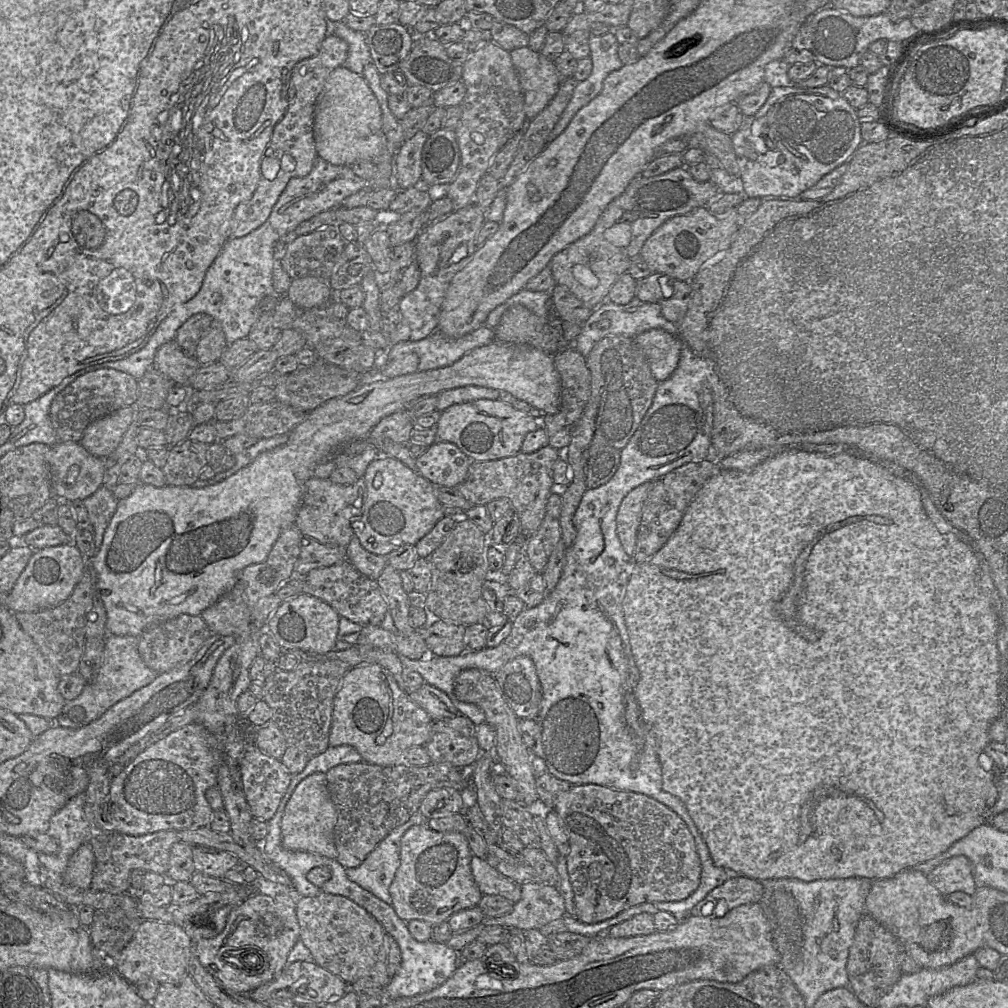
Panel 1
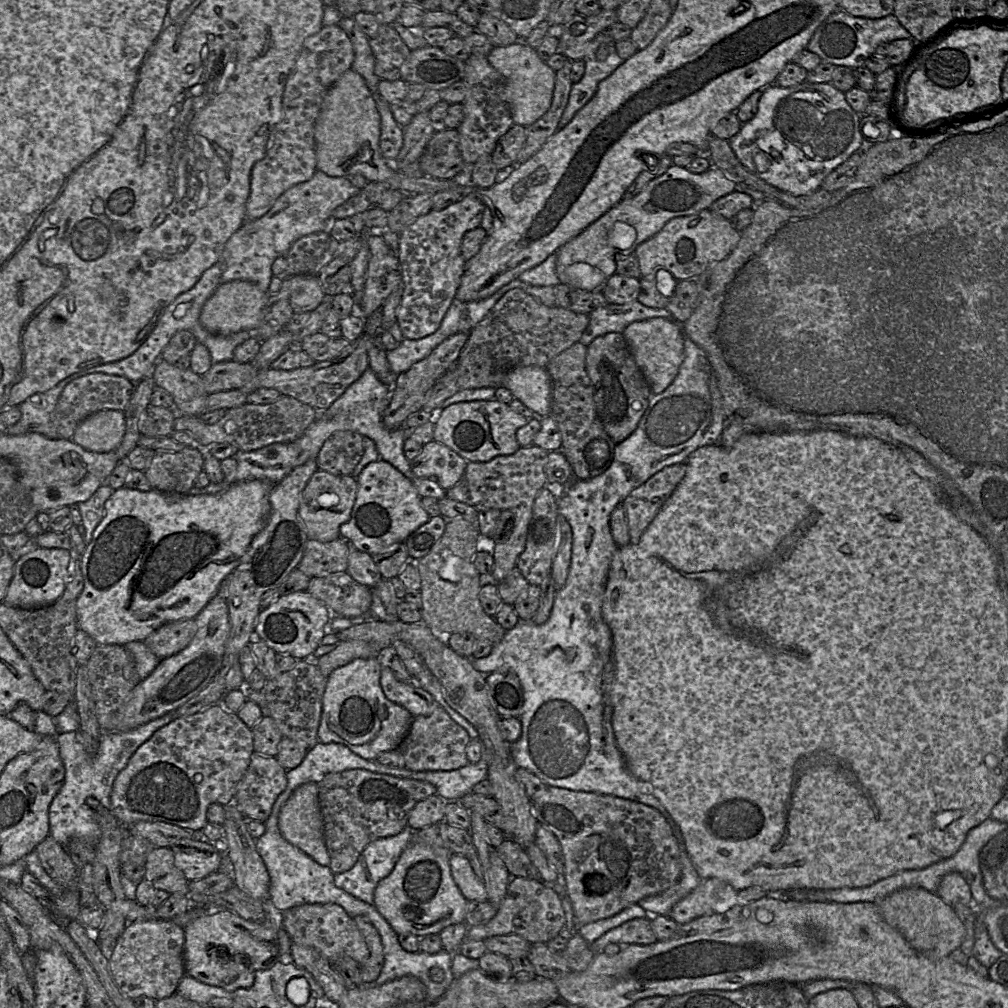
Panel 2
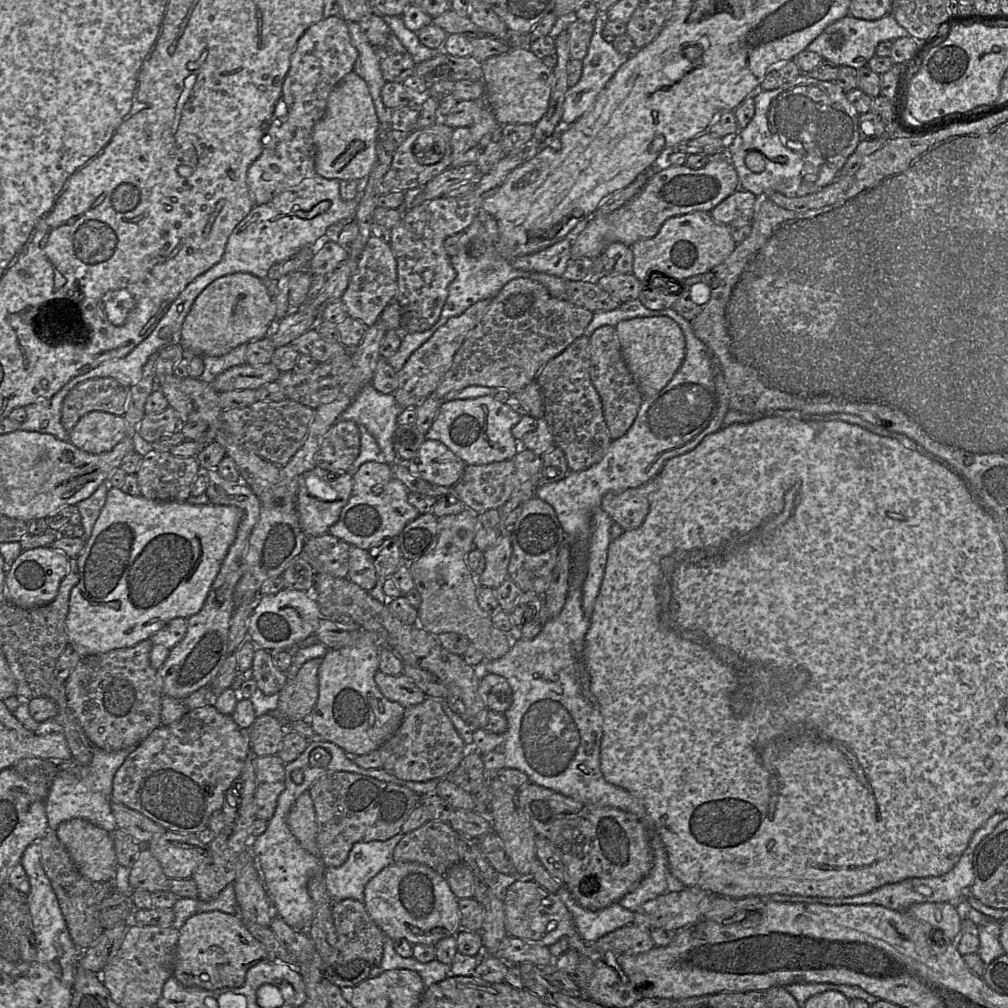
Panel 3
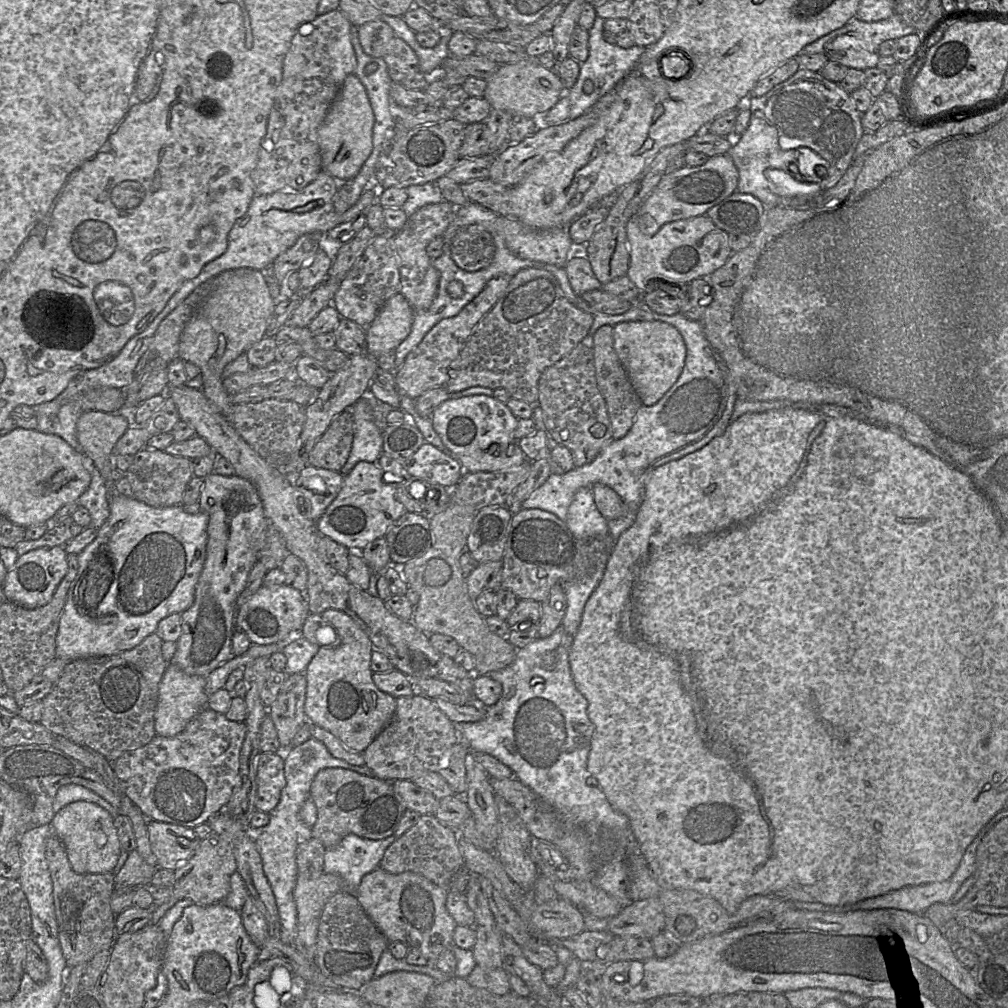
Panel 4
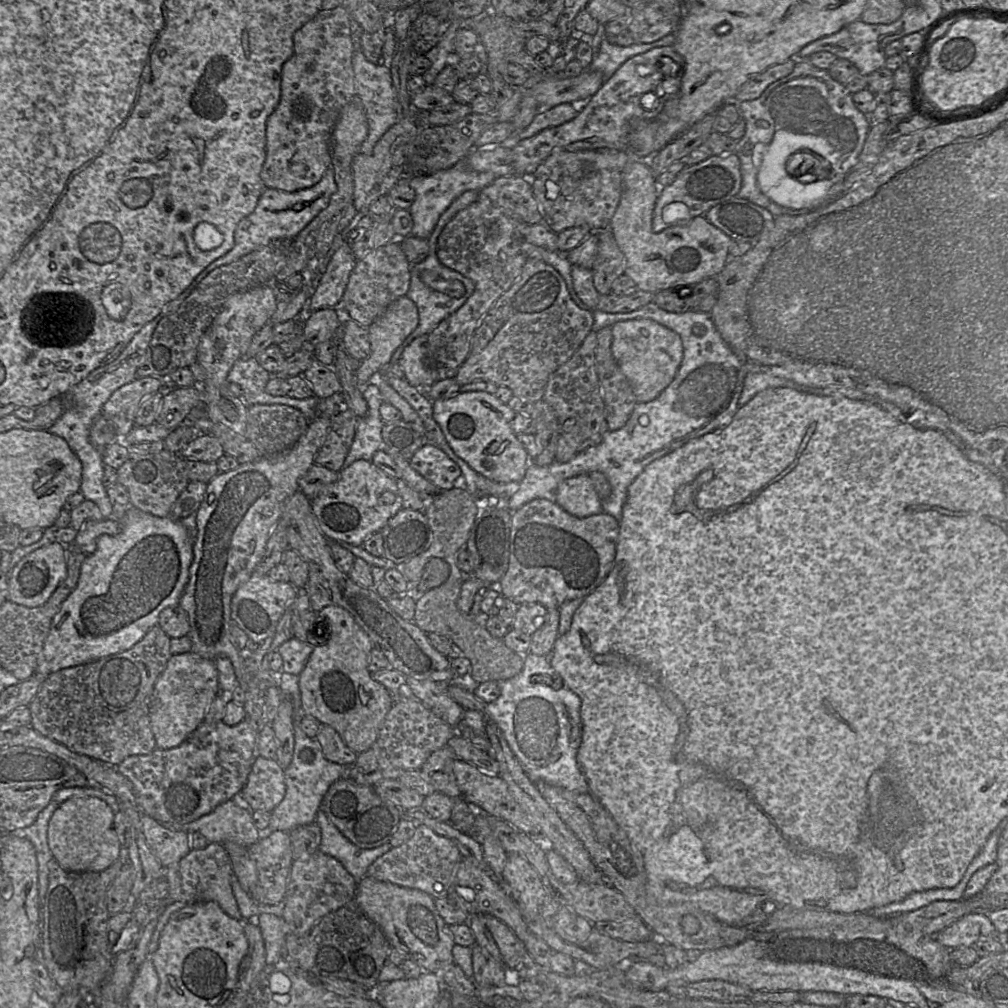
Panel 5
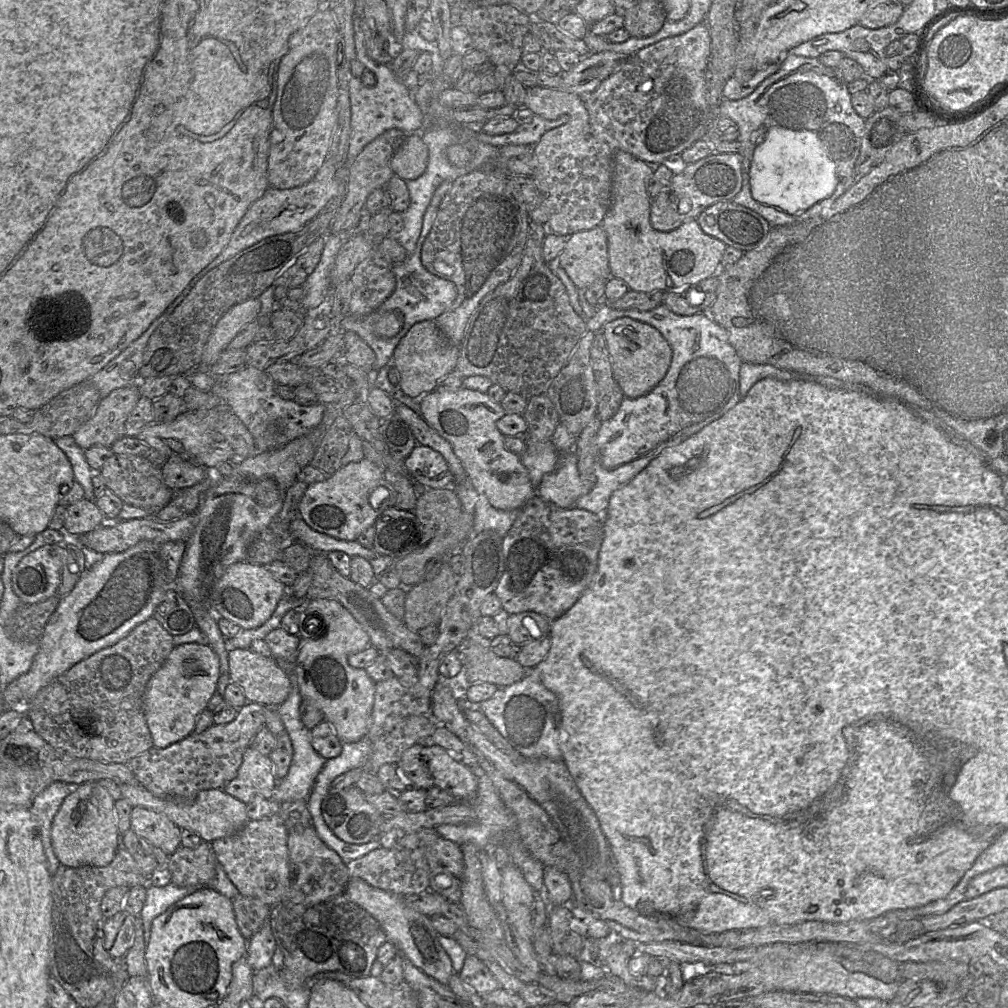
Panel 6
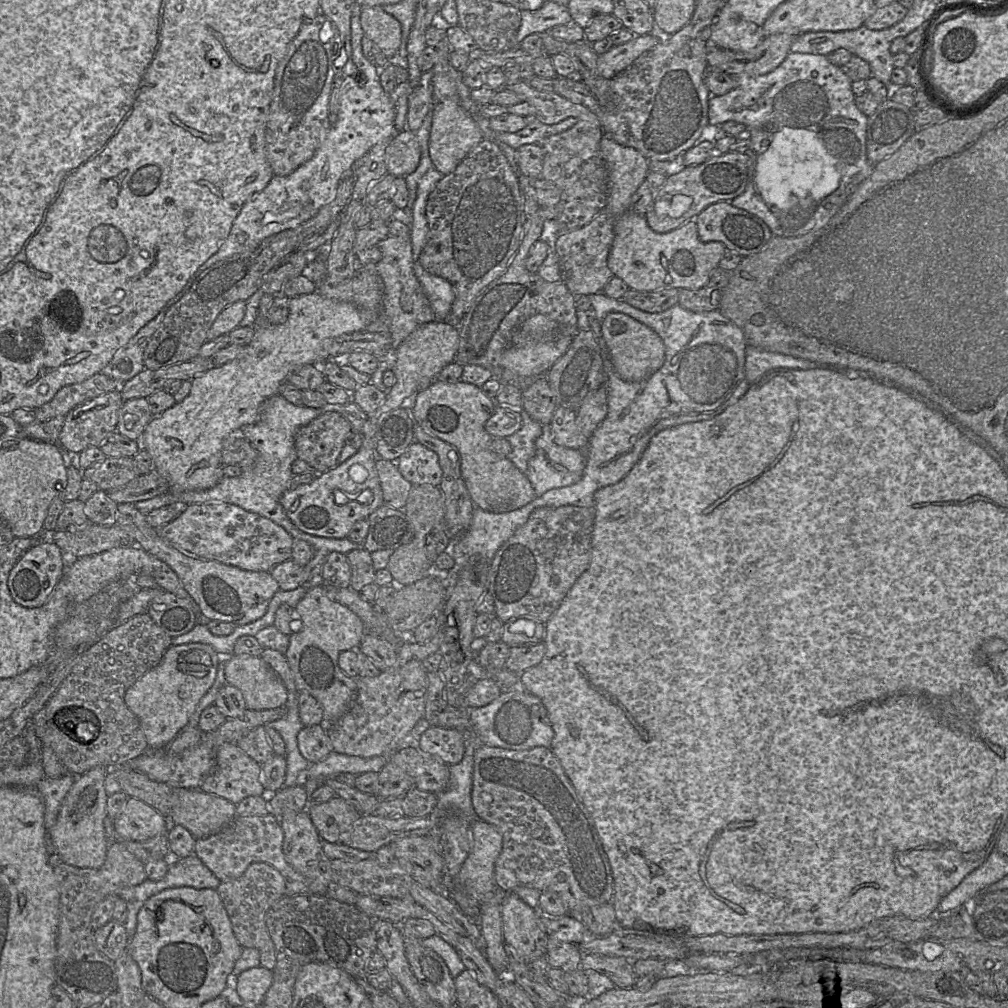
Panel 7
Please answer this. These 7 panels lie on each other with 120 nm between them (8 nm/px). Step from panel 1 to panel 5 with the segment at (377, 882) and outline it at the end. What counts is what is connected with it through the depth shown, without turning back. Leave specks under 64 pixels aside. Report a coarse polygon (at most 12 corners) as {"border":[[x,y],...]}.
{"border":[[316,813],[319,850],[337,859],[360,881],[368,867],[390,850],[385,843],[361,848]]}

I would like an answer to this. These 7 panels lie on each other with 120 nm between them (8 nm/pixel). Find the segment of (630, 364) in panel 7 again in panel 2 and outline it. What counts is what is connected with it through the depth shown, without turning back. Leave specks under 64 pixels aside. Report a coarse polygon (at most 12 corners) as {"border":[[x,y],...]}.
{"border":[[654,317],[622,334],[652,393],[684,360],[680,323]]}

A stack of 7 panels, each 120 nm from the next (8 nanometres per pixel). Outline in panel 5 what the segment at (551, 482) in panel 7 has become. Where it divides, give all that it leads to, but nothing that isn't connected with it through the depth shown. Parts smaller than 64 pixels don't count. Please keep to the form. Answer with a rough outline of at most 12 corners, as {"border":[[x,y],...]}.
{"border":[[587,474],[563,480],[556,503],[578,518],[605,513]]}

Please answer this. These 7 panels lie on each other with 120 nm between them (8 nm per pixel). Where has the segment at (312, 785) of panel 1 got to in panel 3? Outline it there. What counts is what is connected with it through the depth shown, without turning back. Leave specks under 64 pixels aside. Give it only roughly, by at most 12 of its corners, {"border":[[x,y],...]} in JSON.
{"border":[[309,791],[293,804],[288,827],[299,844],[320,857]]}

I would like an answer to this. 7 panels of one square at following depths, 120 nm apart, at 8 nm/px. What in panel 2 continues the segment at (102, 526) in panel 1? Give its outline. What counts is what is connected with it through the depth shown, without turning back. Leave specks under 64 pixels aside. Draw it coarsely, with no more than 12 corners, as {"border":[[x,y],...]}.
{"border":[[103,484],[78,504],[85,527],[84,542],[91,542],[102,521],[105,504],[115,490]]}

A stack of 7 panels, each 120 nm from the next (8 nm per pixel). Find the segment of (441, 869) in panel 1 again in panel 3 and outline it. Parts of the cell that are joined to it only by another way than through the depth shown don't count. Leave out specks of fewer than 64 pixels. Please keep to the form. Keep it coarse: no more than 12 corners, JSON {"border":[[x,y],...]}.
{"border":[[393,862],[363,904],[392,940],[435,944],[461,929],[445,875]]}

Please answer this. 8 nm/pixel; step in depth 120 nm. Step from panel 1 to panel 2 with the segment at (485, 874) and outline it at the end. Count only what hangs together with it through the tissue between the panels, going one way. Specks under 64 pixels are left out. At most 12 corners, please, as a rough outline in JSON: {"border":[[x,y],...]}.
{"border":[[452,854],[454,882],[468,901],[487,899],[468,857]]}

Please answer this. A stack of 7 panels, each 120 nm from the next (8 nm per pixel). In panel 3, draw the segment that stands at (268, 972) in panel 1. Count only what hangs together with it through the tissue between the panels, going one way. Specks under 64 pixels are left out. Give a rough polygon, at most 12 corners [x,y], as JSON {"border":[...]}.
{"border":[[196,912],[179,928],[173,977],[239,988],[268,959],[240,915]]}

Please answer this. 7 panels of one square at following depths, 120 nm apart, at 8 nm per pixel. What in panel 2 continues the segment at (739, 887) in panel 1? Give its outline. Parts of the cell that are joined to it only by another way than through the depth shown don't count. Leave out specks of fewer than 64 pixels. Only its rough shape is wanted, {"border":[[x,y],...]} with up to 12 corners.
{"border":[[705,879],[673,906],[684,925],[767,897],[759,886],[737,890]]}

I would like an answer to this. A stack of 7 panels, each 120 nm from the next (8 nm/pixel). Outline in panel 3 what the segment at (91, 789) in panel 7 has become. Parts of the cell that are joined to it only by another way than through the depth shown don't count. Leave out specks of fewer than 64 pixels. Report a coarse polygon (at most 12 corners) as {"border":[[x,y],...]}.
{"border":[[83,818],[55,832],[82,875],[113,881],[111,833]]}

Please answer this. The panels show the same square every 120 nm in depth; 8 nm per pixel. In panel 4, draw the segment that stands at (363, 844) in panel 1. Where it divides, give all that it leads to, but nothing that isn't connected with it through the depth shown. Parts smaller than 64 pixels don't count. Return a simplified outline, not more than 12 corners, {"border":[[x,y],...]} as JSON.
{"border":[[343,768],[311,784],[312,835],[394,834],[406,811],[391,782]]}

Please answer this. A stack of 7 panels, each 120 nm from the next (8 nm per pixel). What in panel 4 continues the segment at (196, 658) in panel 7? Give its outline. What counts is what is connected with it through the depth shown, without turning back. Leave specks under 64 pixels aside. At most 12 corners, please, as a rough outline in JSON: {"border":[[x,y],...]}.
{"border":[[168,663],[154,715],[158,736],[179,734],[208,702],[206,677]]}

